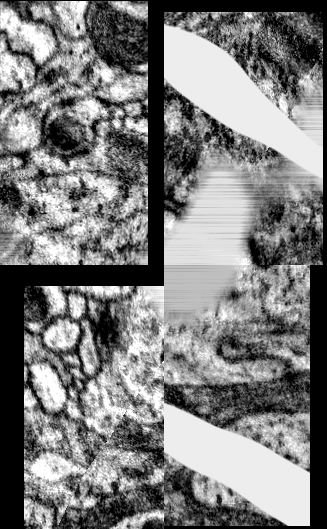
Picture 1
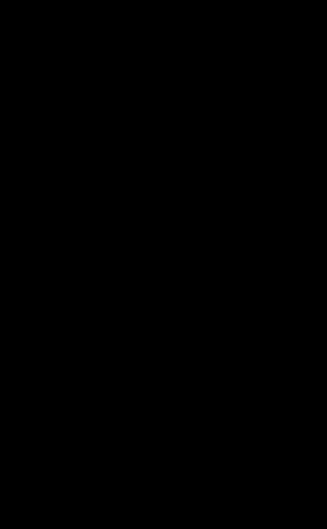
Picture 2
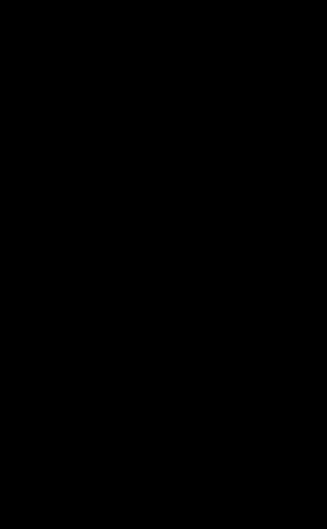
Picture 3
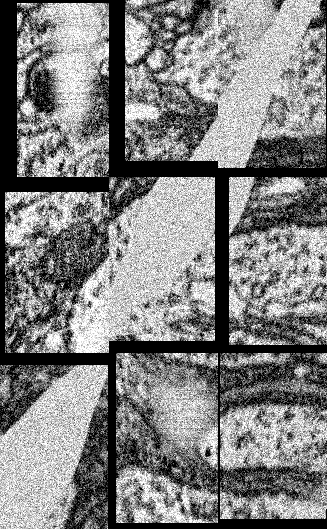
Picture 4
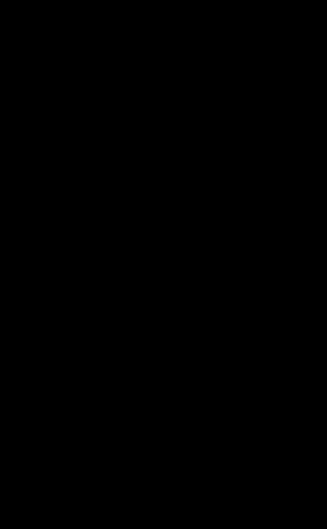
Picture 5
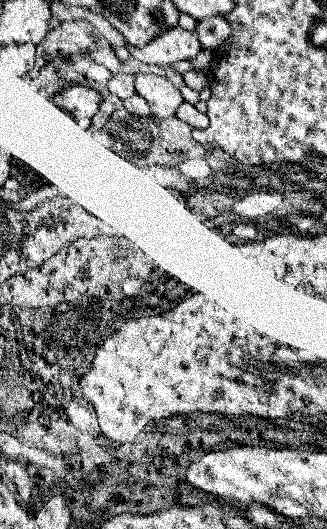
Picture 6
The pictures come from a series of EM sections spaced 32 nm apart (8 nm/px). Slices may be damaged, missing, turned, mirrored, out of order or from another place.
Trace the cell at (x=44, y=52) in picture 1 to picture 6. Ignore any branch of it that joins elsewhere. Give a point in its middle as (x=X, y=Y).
(x=26, y=20)

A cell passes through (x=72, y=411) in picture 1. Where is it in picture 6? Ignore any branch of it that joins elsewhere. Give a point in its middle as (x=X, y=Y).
(x=189, y=115)

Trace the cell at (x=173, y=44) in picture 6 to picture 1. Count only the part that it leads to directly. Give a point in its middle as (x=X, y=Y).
(x=65, y=334)

